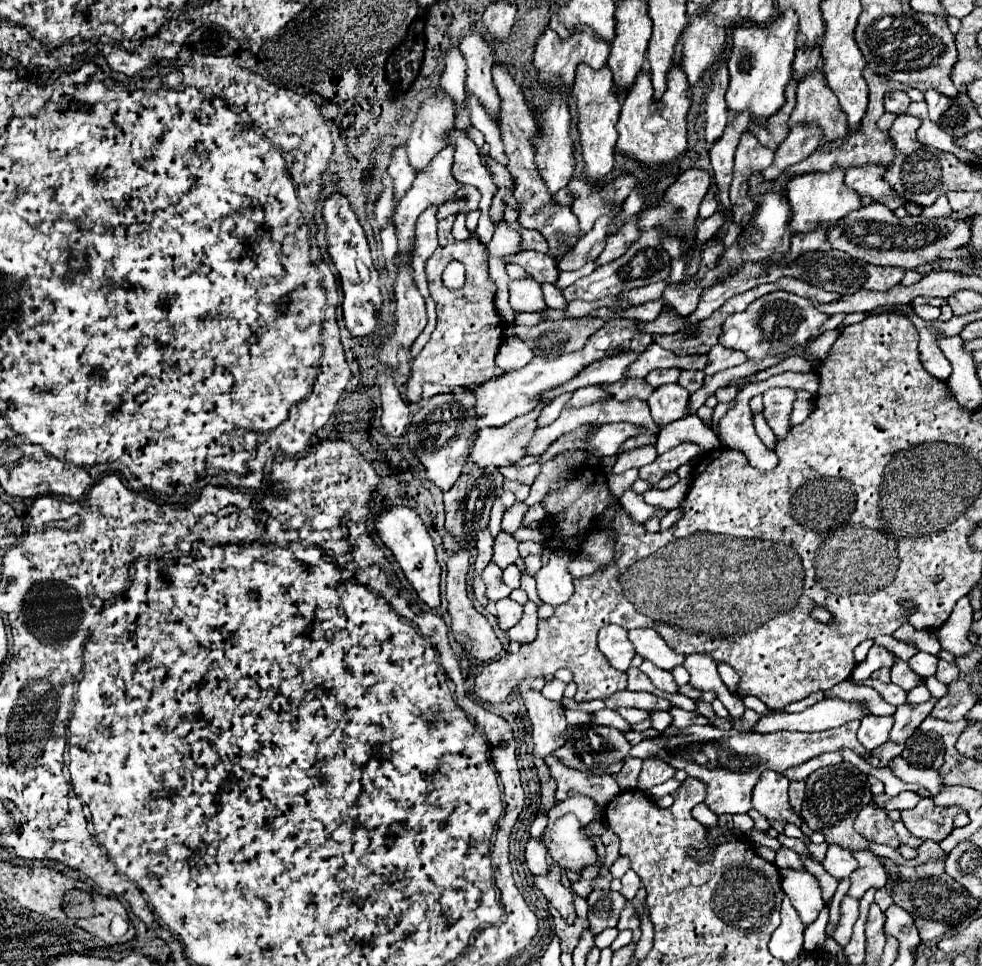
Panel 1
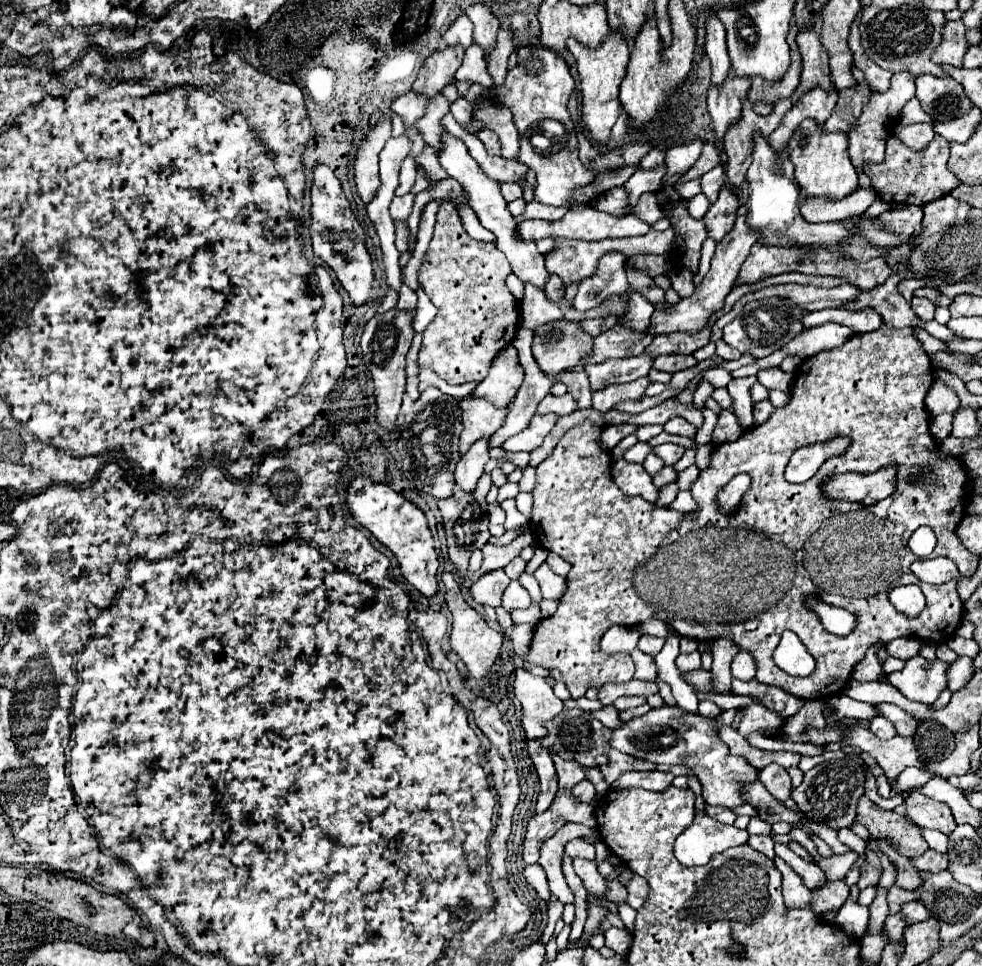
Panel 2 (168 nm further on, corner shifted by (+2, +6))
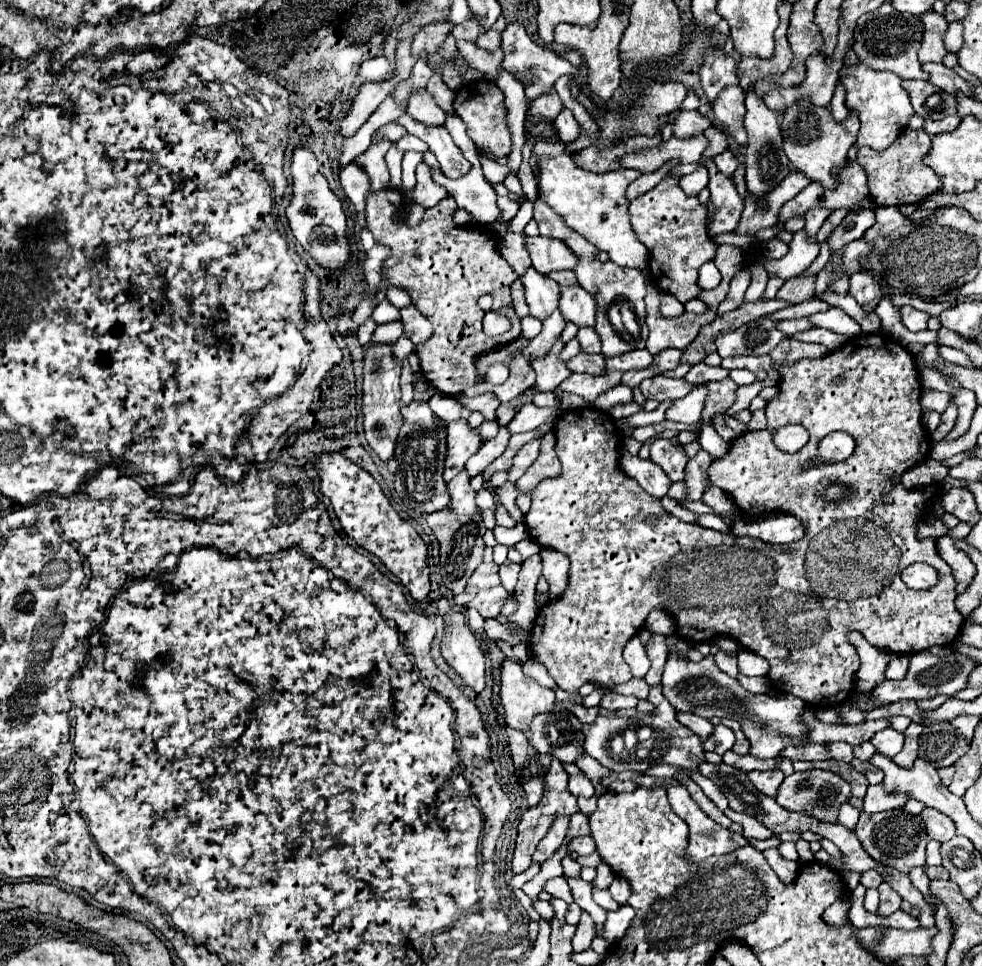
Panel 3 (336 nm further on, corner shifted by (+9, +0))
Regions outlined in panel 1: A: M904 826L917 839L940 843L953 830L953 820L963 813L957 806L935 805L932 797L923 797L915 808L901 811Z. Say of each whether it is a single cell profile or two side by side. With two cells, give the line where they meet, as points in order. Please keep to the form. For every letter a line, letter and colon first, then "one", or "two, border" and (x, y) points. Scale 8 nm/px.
A: one

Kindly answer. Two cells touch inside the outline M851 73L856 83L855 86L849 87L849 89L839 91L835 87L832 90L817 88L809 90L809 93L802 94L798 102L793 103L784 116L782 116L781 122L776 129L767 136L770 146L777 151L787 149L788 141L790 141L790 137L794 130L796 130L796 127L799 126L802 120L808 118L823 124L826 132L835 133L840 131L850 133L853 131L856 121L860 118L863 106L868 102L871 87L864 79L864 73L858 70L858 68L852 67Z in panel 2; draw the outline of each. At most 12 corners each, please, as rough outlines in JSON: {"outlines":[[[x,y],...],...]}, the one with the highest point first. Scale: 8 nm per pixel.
{"outlines":[[[852,67],[855,86],[839,91],[826,132],[850,133],[871,94],[864,73]],[[839,90],[802,94],[767,136],[777,151],[787,149],[802,120],[826,122]]]}

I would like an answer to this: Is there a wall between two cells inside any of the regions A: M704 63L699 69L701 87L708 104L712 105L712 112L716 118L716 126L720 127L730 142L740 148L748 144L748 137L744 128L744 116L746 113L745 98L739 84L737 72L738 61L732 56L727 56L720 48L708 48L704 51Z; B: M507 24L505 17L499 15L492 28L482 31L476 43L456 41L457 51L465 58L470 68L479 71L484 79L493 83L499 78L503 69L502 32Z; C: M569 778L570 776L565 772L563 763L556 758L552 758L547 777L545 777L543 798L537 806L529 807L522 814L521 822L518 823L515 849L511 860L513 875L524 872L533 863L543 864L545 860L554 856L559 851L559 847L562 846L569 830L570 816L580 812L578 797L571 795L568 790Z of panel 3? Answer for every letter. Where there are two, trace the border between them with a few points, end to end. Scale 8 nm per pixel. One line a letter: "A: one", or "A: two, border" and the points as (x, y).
A: two, border (737, 86), (730, 85), (725, 87), (718, 94), (712, 105)
B: two, border (476, 43), (478, 47), (487, 51), (501, 49)
C: two, border (569, 817), (559, 815), (552, 822), (536, 844), (531, 855), (533, 862)

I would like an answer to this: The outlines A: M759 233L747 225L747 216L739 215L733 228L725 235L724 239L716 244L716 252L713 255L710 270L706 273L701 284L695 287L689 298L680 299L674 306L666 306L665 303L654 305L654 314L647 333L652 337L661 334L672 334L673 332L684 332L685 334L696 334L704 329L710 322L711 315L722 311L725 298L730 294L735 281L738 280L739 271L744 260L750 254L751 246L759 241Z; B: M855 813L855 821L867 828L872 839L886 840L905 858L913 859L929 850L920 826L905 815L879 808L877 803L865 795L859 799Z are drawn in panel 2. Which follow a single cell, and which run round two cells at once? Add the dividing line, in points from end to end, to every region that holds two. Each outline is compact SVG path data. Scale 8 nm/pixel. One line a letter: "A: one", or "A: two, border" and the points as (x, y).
A: one
B: one

